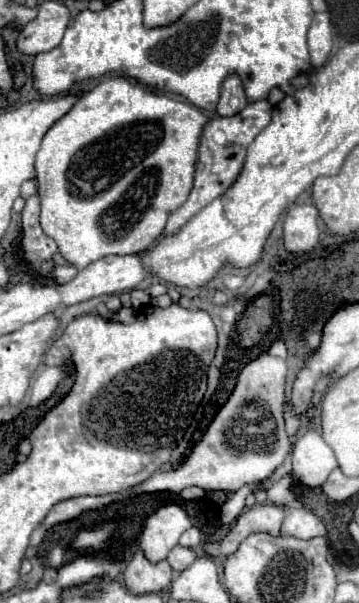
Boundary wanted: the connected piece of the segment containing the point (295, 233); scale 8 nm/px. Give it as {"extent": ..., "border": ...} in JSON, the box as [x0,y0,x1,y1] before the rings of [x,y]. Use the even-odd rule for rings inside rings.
{"extent":[283,205,319,253],"border":[[[293,205],[285,215],[283,225],[283,243],[285,249],[291,253],[307,253],[319,241],[319,227],[317,227],[319,211],[315,205]]]}

